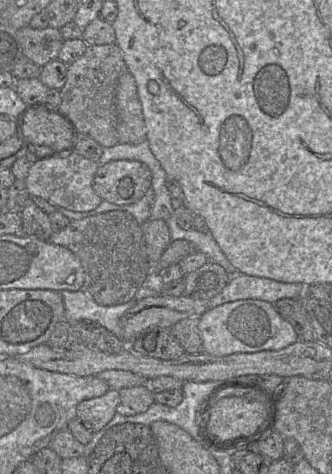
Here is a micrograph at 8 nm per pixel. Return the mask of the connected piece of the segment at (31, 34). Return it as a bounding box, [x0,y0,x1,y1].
[17,26,64,66]

